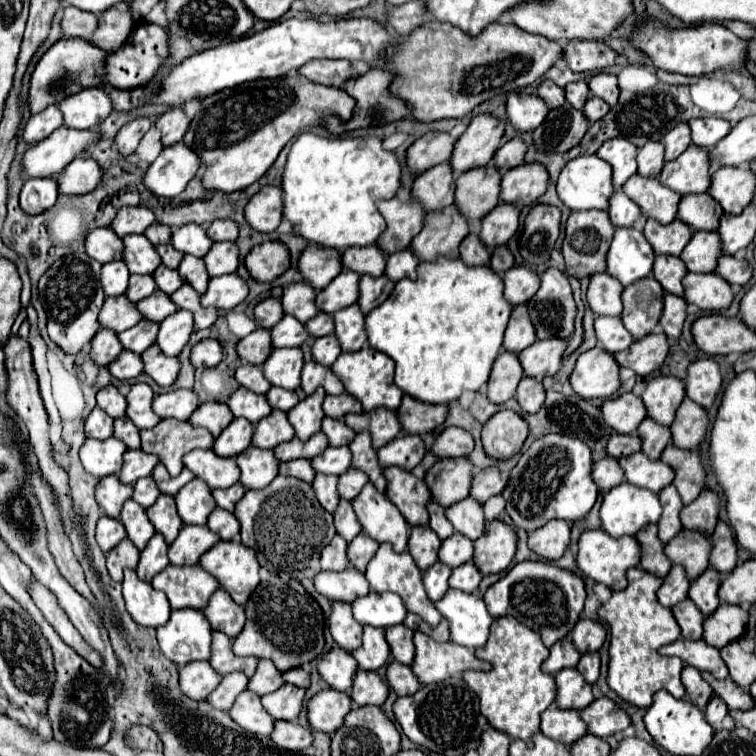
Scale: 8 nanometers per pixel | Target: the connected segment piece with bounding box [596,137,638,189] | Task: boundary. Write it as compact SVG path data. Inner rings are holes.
M624 137L610 139L596 151L600 159L612 165L614 189L620 189L626 183L626 179L636 173L636 153L638 153L636 145L626 141Z

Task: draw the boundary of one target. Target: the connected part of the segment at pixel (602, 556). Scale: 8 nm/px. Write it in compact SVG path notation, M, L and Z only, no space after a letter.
M604 529L584 531L578 541L578 567L584 571L586 577L612 587L612 591L624 589L626 583L626 569L636 567L640 563L642 551L638 549L638 541L634 537L612 537L606 535Z

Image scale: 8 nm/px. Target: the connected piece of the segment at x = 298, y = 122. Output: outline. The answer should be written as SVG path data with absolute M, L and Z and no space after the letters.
M298 75L276 77L276 79L256 79L206 97L200 105L200 111L194 115L182 141L186 147L192 147L202 161L202 167L204 167L202 187L222 191L222 193L234 193L258 181L272 167L272 163L276 161L284 145L300 129L318 125L318 121L324 115L338 115L342 119L350 119L352 109L354 109L354 99L348 97L348 93L338 87L312 83L312 81L306 81L306 77L298 77Z

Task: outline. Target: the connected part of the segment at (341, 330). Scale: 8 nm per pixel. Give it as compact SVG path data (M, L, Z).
M358 303L336 311L336 337L342 345L344 351L358 351L366 345L368 335L366 335L366 325L364 325L364 313Z

